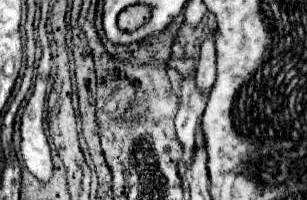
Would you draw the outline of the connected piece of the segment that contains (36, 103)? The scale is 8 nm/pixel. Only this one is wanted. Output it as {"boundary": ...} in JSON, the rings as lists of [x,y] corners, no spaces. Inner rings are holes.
{"boundary":[[[40,21],[38,25],[38,37],[40,37],[40,45],[42,45],[42,59],[38,65],[38,75],[36,75],[36,85],[34,85],[34,93],[30,97],[30,101],[24,107],[22,113],[22,125],[20,125],[20,133],[22,133],[22,159],[24,165],[28,167],[28,171],[32,175],[36,175],[40,181],[48,181],[48,177],[52,175],[52,161],[50,161],[50,147],[48,147],[48,137],[44,133],[44,113],[46,113],[46,89],[48,89],[48,79],[50,79],[50,69],[52,69],[52,55],[50,55],[50,39],[48,39],[48,29],[46,29],[47,21]]]}

